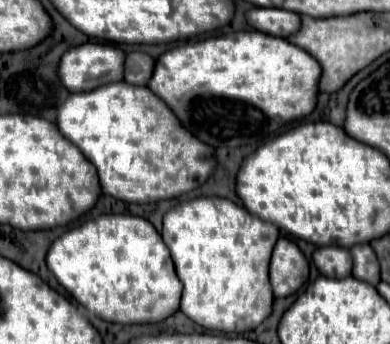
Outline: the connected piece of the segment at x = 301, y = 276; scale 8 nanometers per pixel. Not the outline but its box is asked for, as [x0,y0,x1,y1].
[269,237,309,297]

